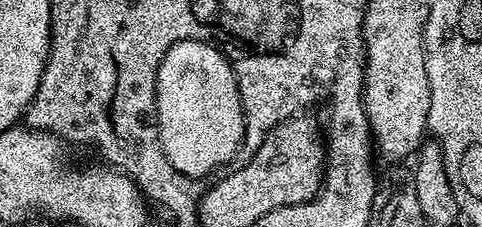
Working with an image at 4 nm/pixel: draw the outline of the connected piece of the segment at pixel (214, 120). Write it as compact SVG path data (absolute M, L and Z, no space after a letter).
M181 40L169 48L157 70L157 124L159 149L178 173L205 179L216 168L228 163L243 147L246 135L242 100L229 60L213 44L202 40Z

